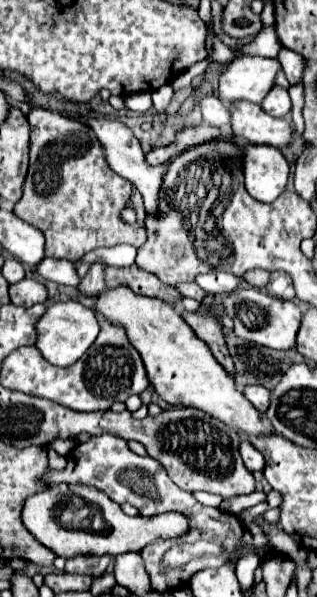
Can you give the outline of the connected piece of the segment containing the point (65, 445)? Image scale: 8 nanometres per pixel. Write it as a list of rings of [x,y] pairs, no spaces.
[[[55,439],[50,443],[49,447],[53,448],[58,454],[62,456],[68,455],[76,446],[74,439]]]

